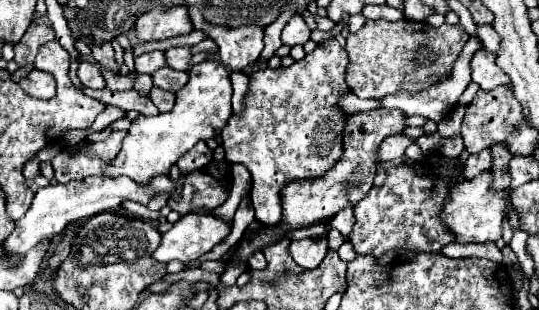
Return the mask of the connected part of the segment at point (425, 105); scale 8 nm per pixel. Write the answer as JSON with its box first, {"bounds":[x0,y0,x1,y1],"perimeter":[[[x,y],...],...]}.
{"bounds":[379,35,483,123],"perimeter":[[[477,35],[469,37],[469,41],[465,43],[463,51],[459,53],[455,65],[451,67],[451,73],[443,79],[439,79],[439,83],[431,85],[429,89],[425,91],[419,91],[419,93],[409,93],[409,91],[401,91],[401,93],[395,93],[395,95],[387,95],[383,99],[379,99],[379,103],[383,105],[383,109],[401,109],[405,115],[423,115],[427,119],[433,119],[435,123],[439,123],[443,117],[447,117],[455,105],[457,105],[457,99],[459,95],[465,91],[465,87],[471,83],[471,57],[475,55],[475,51],[479,51],[483,45],[481,45],[481,39]]]}

